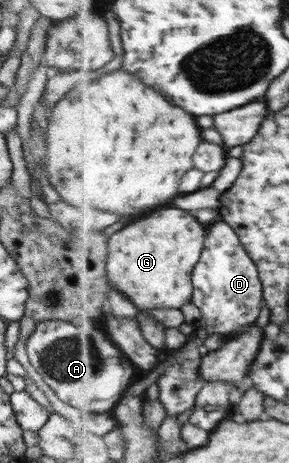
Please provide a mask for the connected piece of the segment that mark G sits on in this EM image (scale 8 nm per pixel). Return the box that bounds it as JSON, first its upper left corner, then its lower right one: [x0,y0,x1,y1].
[107,208,209,310]

